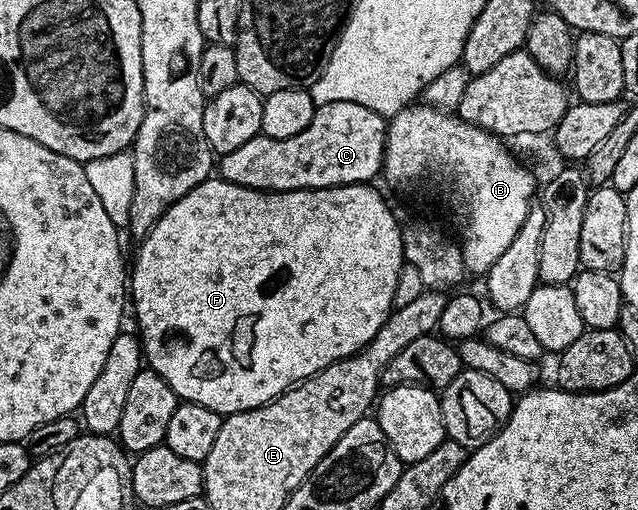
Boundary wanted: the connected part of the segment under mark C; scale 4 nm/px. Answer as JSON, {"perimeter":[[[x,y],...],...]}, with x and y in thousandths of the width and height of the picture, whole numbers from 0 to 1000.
{"perimeter":[[[538,196],[502,204],[494,210],[489,239],[483,239],[470,263],[437,275],[409,263],[398,267],[382,278],[382,286],[370,286],[370,294],[346,300],[339,337],[346,351],[370,365],[400,369],[409,376],[456,376],[472,369],[524,369],[528,361],[572,361],[585,355],[591,337],[594,343],[600,335],[607,249],[607,229],[589,224],[589,216],[577,216],[577,208]]]}

